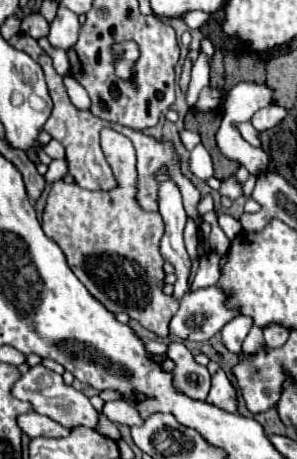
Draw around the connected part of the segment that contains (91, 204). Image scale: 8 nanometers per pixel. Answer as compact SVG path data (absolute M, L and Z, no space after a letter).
M108 126L100 132L100 140L102 140L104 156L114 170L116 186L112 190L92 192L80 188L78 184L66 184L62 180L54 182L46 200L42 228L44 234L62 248L68 266L96 300L100 300L110 312L114 314L126 312L130 318L138 320L146 330L152 330L160 338L166 338L170 334L168 322L176 314L180 302L174 300L174 296L164 294L164 270L162 270L164 260L158 248L162 240L162 216L158 216L158 212L142 210L136 200L138 172L136 172L136 154L132 142Z

